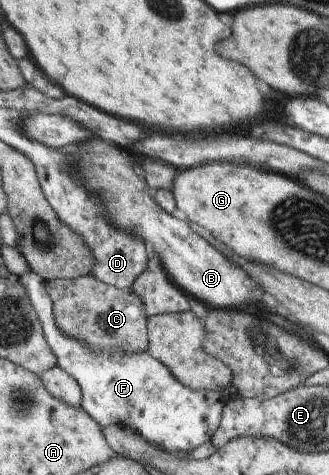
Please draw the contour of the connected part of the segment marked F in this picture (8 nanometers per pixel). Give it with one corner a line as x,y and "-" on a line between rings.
23,273
18,277
19,283
25,289
25,295
41,323
43,335
49,345
53,355
56,357
56,365
59,369
63,369
67,375
71,375
78,383
81,390
80,407
95,420
99,426
105,427
107,424
122,424
130,430
135,429
137,433
145,441
157,443
167,452
189,452
195,447
201,446
211,440
214,432
220,423
220,412
222,404
220,403
220,395
217,392
209,391
192,391
191,389
179,384
177,380
171,376
171,373
157,361
154,357
143,353
95,353
91,351
87,345
83,345
78,339
73,339
68,335
63,335
53,321
52,301
45,293
44,281
37,274

